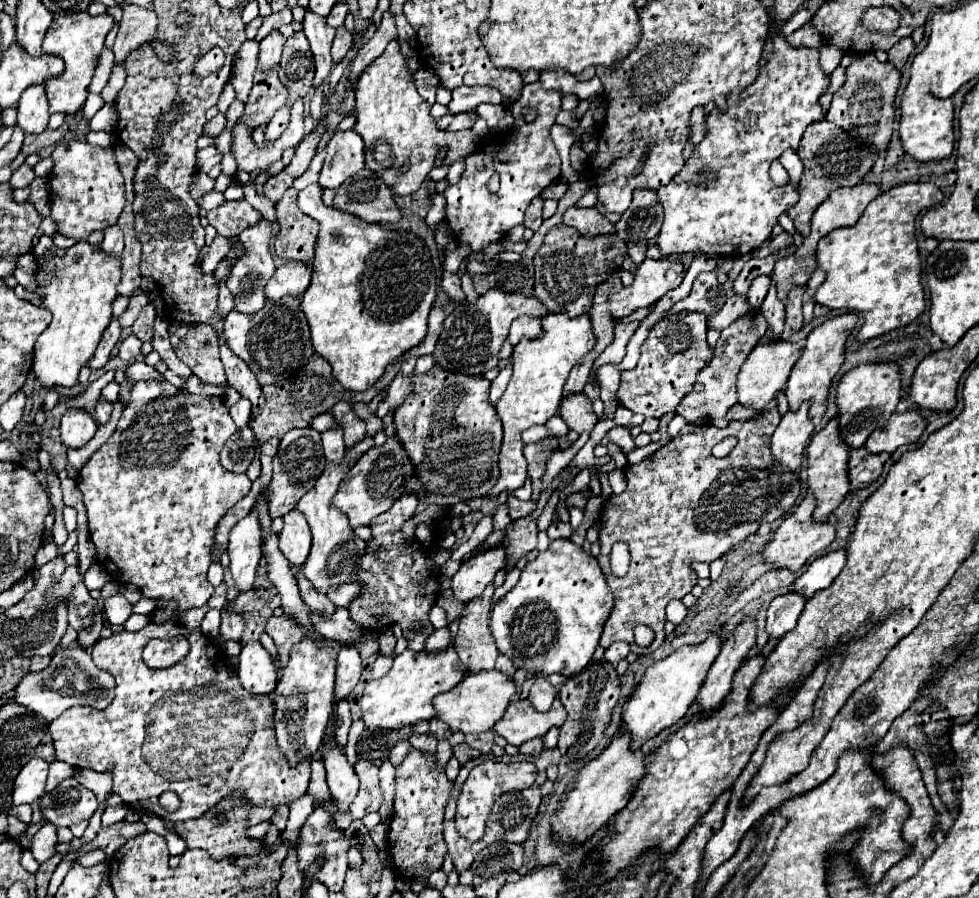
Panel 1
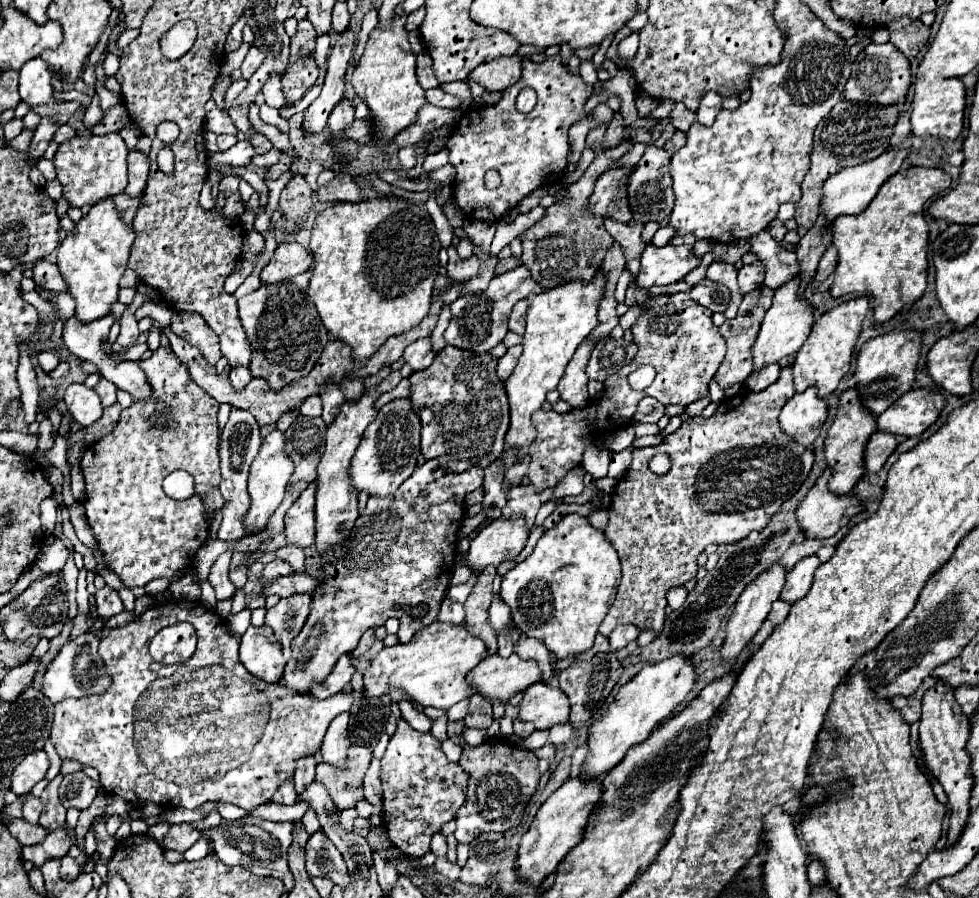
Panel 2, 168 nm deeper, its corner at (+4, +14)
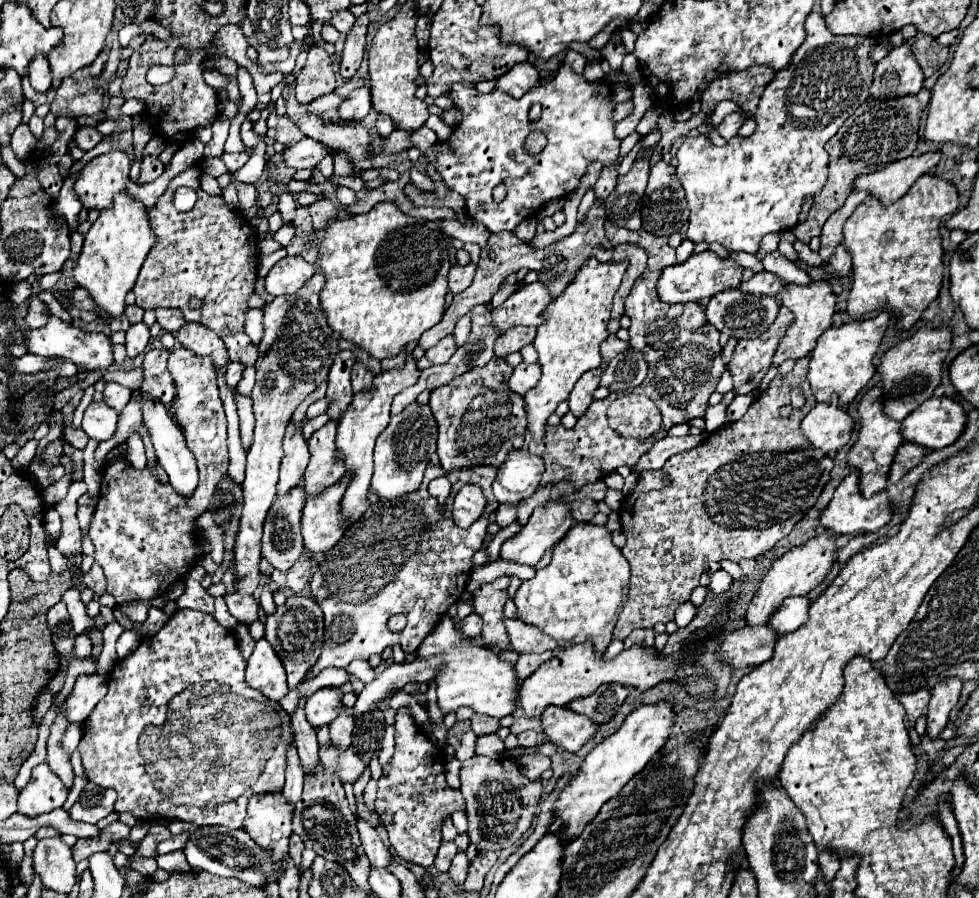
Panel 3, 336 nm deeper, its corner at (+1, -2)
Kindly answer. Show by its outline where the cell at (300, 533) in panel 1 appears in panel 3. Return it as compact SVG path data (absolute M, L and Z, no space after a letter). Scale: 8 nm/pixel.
M348 480L336 482L332 488L326 488L316 500L306 500L302 510L302 538L304 548L312 554L328 552L344 534L346 526L340 516L340 500Z

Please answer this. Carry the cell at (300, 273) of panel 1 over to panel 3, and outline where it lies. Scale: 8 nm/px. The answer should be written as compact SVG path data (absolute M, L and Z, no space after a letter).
M286 256L266 276L266 292L270 296L284 296L298 292L306 280L314 276L314 266L300 256Z

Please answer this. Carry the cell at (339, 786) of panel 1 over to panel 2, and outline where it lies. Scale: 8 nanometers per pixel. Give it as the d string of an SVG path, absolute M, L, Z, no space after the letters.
M339 714L331 720L321 746L321 754L327 764L333 764L333 766L345 764L345 754L347 754L347 748L351 746L347 728L349 728L349 714Z

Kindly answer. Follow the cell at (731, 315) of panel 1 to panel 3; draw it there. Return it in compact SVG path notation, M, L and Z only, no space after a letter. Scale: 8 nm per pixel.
M758 272L754 274L748 282L742 282L738 286L746 294L756 294L756 296L776 296L782 288L780 278L772 276L770 272Z

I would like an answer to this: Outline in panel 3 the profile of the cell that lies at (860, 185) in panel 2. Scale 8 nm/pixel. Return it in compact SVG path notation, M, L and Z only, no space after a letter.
M938 152L914 154L904 160L896 160L894 164L876 170L872 174L860 176L854 180L854 190L864 190L880 204L888 206L902 198L908 188L926 172L930 172L940 160Z

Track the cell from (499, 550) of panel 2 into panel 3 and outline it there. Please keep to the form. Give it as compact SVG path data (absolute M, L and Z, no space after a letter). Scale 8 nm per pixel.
M548 502L544 508L536 508L528 524L502 544L500 560L534 566L542 558L544 550L564 538L572 524L574 520L568 504Z

